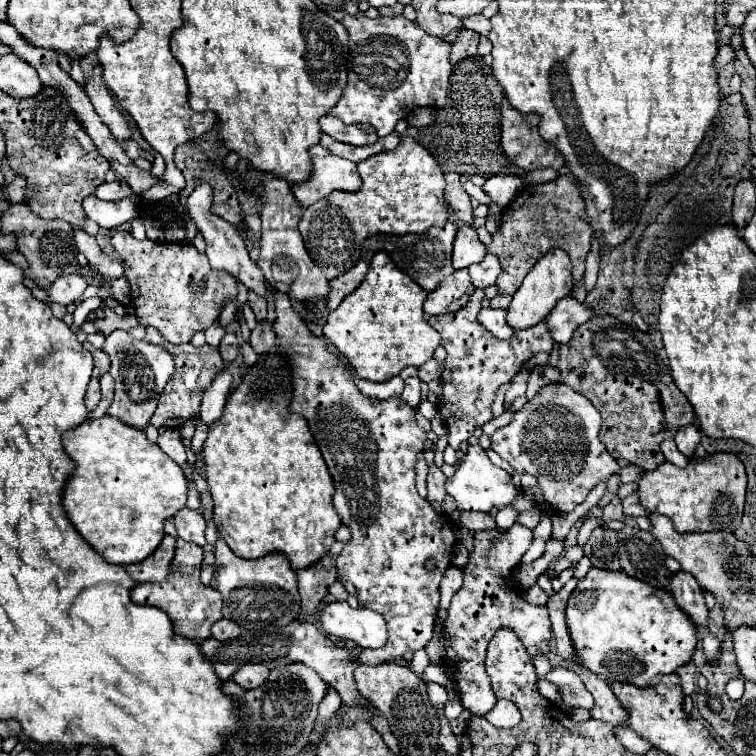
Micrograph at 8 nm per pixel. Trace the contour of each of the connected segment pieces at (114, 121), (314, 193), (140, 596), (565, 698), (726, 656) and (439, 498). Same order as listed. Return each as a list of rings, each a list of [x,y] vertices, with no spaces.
[[[101,68],[93,70],[93,76],[87,80],[85,92],[91,98],[91,104],[93,104],[95,112],[99,114],[103,124],[109,128],[113,140],[117,144],[123,144],[123,142],[131,140],[133,130],[131,130],[129,122],[125,120],[125,116],[121,114],[121,110],[115,106],[109,90],[105,88],[105,82],[101,78]]]
[[[339,156],[313,158],[313,170],[307,182],[295,184],[291,190],[303,208],[329,196],[333,190],[355,192],[361,188],[361,176],[357,164]]]
[[[177,538],[177,550],[169,568],[169,576],[161,584],[155,584],[155,582],[137,584],[131,590],[131,600],[135,604],[155,606],[167,612],[167,616],[173,622],[173,630],[179,636],[185,636],[191,640],[209,638],[211,626],[221,618],[221,596],[215,588],[201,584],[201,578],[199,578],[201,562],[203,562],[203,548],[199,548],[197,544],[187,544],[185,540]]]
[[[555,666],[543,678],[549,680],[551,684],[555,684],[559,694],[563,694],[561,702],[559,702],[559,708],[565,712],[569,712],[573,708],[584,708],[587,710],[593,708],[593,696],[587,692],[585,684],[577,678],[575,672],[567,670],[563,666]]]
[[[725,636],[723,644],[721,644],[721,660],[713,662],[713,664],[705,664],[701,668],[701,674],[707,678],[707,692],[711,696],[717,696],[721,700],[727,700],[725,696],[725,684],[731,678],[743,678],[743,674],[739,672],[739,664],[735,660],[735,652],[733,652],[733,644],[731,638]]]
[[[431,464],[431,468],[429,468],[427,488],[429,488],[427,500],[431,502],[431,506],[433,506],[437,512],[443,512],[441,502],[443,502],[443,498],[445,498],[445,474],[441,472],[441,468],[439,468],[437,464]]]

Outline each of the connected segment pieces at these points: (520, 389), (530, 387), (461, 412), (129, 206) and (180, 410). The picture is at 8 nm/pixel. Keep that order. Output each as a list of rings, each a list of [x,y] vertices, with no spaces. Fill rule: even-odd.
[[[517,374],[517,376],[513,378],[513,384],[511,384],[511,388],[507,390],[507,394],[505,394],[505,408],[511,406],[511,402],[513,402],[517,396],[523,396],[523,394],[525,394],[525,380],[527,380],[527,374]]]
[[[539,364],[529,372],[529,380],[527,380],[527,398],[531,400],[541,386],[551,384],[551,382],[559,382],[559,368],[551,366],[551,364]]]
[[[477,288],[467,306],[463,306],[461,310],[443,316],[429,316],[429,324],[441,334],[441,346],[447,350],[445,370],[441,376],[443,396],[439,402],[439,412],[449,430],[449,444],[461,444],[469,440],[477,426],[489,422],[493,418],[491,402],[495,398],[497,388],[509,382],[521,370],[527,358],[537,352],[551,352],[553,346],[551,332],[547,332],[545,322],[539,322],[525,330],[517,330],[515,334],[519,336],[507,340],[491,336],[477,320],[483,298],[485,292]]]
[[[135,194],[119,202],[105,202],[105,200],[99,200],[97,196],[89,196],[87,200],[83,200],[83,208],[91,220],[95,220],[101,228],[107,228],[107,230],[117,228],[139,216]]]
[[[149,326],[149,334],[147,334],[147,342],[155,344],[155,346],[163,346],[167,348],[167,352],[171,352],[173,360],[175,360],[175,374],[171,376],[171,380],[167,382],[167,388],[163,390],[163,396],[159,398],[157,410],[151,416],[151,424],[153,426],[167,426],[167,428],[179,428],[179,424],[187,422],[193,418],[193,414],[199,412],[199,402],[201,402],[201,394],[207,388],[207,384],[213,380],[213,376],[225,368],[223,358],[219,356],[219,348],[217,346],[193,346],[191,342],[181,344],[181,346],[173,346],[167,340],[163,340],[163,336]]]

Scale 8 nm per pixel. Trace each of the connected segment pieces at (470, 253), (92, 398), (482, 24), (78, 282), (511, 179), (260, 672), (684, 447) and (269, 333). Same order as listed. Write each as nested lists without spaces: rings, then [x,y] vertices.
[[[461,226],[455,236],[455,244],[453,244],[453,268],[455,270],[467,268],[467,266],[483,260],[485,254],[487,254],[487,248],[479,240],[475,228]]]
[[[91,378],[89,386],[87,386],[87,394],[85,394],[85,406],[89,412],[93,412],[93,408],[99,404],[101,392],[99,392],[99,378]]]
[[[483,14],[467,16],[467,18],[463,18],[461,22],[463,22],[463,26],[465,26],[465,28],[475,30],[475,32],[479,32],[479,34],[483,34],[483,36],[487,36],[487,34],[489,34],[489,30],[491,30],[491,22],[489,22]]]
[[[69,274],[69,276],[57,278],[55,284],[51,284],[49,288],[49,302],[67,306],[75,298],[79,298],[85,288],[87,288],[87,278],[81,274]]]
[[[511,174],[489,176],[483,186],[483,190],[493,198],[493,202],[501,204],[503,208],[515,200],[515,196],[519,194],[521,188],[523,188],[523,180],[519,176],[511,176]]]
[[[245,664],[243,668],[239,668],[233,676],[233,680],[243,686],[243,688],[257,688],[261,686],[269,676],[269,668],[263,664]]]
[[[691,424],[691,426],[681,428],[681,430],[677,432],[677,436],[675,436],[675,444],[677,444],[679,452],[683,452],[687,458],[693,458],[693,454],[695,454],[695,448],[697,448],[699,440],[701,440],[699,428],[697,428],[697,426],[693,426],[693,424]]]
[[[257,322],[255,330],[251,332],[251,338],[249,338],[253,350],[257,354],[267,354],[273,350],[273,346],[277,344],[277,336],[275,336],[275,330],[273,330],[273,324],[271,322]]]

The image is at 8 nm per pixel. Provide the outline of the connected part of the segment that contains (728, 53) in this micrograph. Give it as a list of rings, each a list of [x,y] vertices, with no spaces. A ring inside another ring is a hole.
[[[723,44],[721,48],[719,48],[719,52],[717,52],[717,58],[715,58],[715,68],[717,70],[721,70],[725,64],[729,64],[731,60],[733,60],[733,50],[729,48],[729,44]]]

